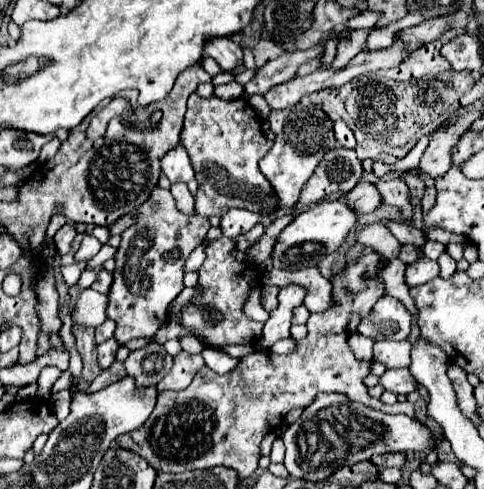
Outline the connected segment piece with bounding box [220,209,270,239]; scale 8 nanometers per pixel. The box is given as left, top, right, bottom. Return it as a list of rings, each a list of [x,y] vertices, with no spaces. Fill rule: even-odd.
[[[230,209],[226,215],[222,215],[222,233],[230,239],[236,239],[238,235],[250,231],[254,225],[262,223],[262,219],[270,215],[266,211],[262,213],[254,213],[254,211],[246,211],[246,209]]]

